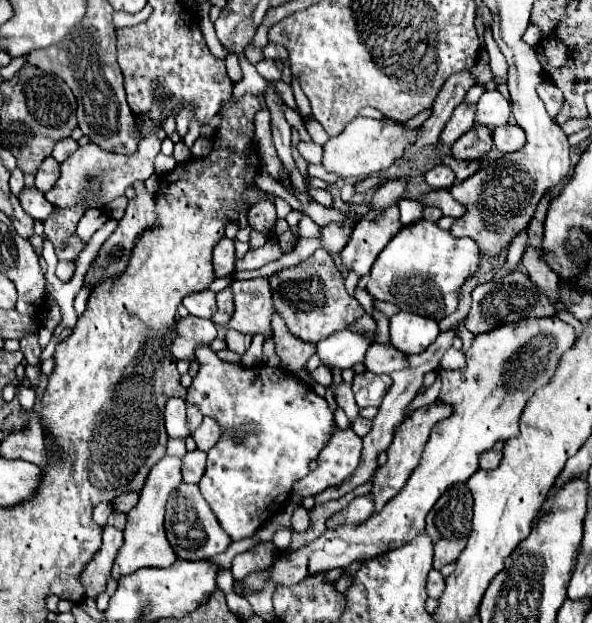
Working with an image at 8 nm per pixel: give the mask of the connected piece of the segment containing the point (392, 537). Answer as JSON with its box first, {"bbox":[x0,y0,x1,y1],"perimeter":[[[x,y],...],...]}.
{"bbox":[242,316,576,592],"perimeter":[[[558,316],[552,318],[538,318],[538,320],[520,320],[518,324],[504,324],[502,328],[494,328],[494,332],[484,332],[482,336],[474,338],[474,344],[470,352],[466,354],[468,366],[464,370],[442,370],[442,392],[440,400],[454,406],[454,414],[437,423],[431,431],[430,438],[424,448],[422,460],[418,468],[408,478],[406,486],[394,500],[386,502],[386,508],[382,512],[372,514],[362,526],[338,526],[334,530],[326,530],[318,540],[310,542],[308,548],[300,548],[300,552],[288,552],[274,560],[270,568],[256,570],[242,578],[242,586],[246,592],[262,592],[266,582],[272,580],[276,586],[292,586],[304,580],[306,576],[314,576],[314,572],[328,572],[334,568],[346,568],[352,562],[366,562],[374,556],[380,556],[382,552],[390,552],[390,548],[400,548],[406,544],[406,540],[414,538],[420,530],[424,530],[424,518],[430,512],[430,508],[436,504],[436,500],[456,482],[468,480],[478,470],[478,456],[486,450],[490,450],[498,440],[508,440],[518,436],[518,420],[520,414],[528,402],[528,398],[544,386],[556,366],[560,356],[574,344],[576,332],[570,324],[562,322]]]}

